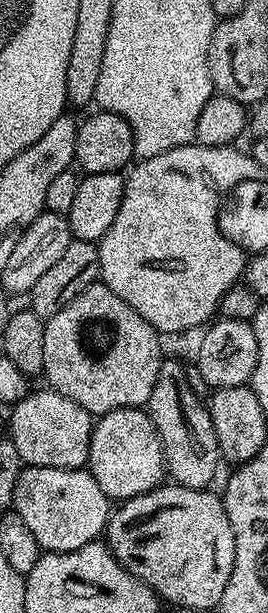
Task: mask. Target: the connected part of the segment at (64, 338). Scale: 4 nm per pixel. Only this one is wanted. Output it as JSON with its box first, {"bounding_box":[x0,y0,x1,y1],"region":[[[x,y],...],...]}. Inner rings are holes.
{"bounding_box":[43,283,161,415],"region":[[[104,283],[87,287],[63,311],[45,321],[43,335],[44,380],[48,388],[79,403],[91,415],[116,409],[148,406],[155,379],[159,379],[161,341],[156,329],[139,311],[127,307]]]}

